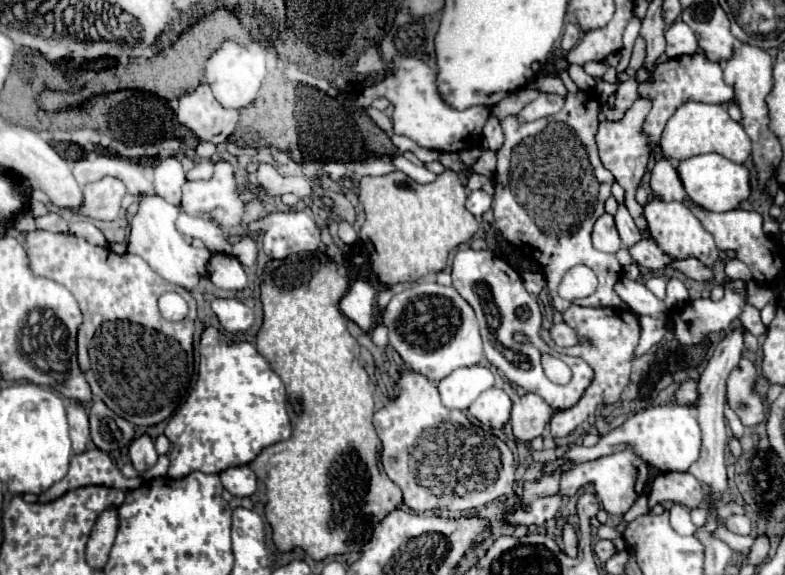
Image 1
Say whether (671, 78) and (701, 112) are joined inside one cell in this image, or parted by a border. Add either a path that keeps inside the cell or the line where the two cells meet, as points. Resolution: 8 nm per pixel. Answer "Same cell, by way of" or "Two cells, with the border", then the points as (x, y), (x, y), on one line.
Two cells, with the border (658, 149), (664, 127), (680, 105), (688, 101), (728, 105)

